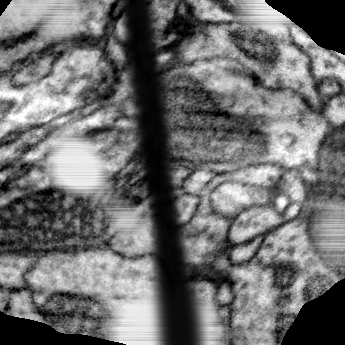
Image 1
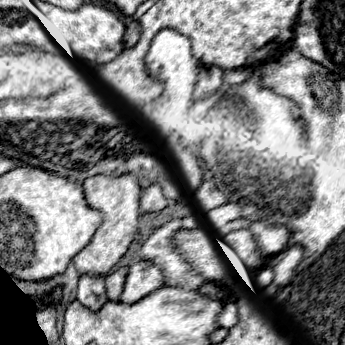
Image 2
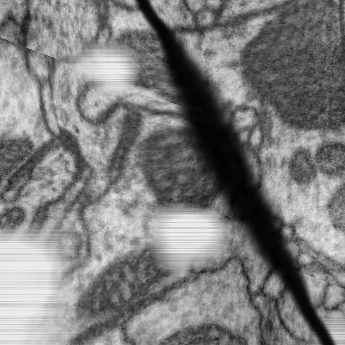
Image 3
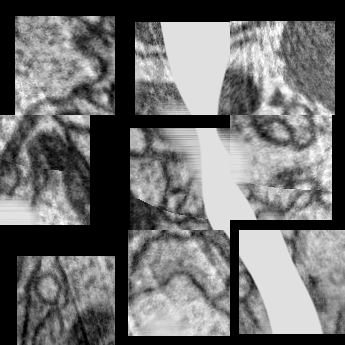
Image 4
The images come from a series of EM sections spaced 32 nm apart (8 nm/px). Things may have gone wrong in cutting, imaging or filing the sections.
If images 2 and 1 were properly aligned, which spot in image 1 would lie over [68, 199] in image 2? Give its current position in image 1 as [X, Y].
[110, 263]

